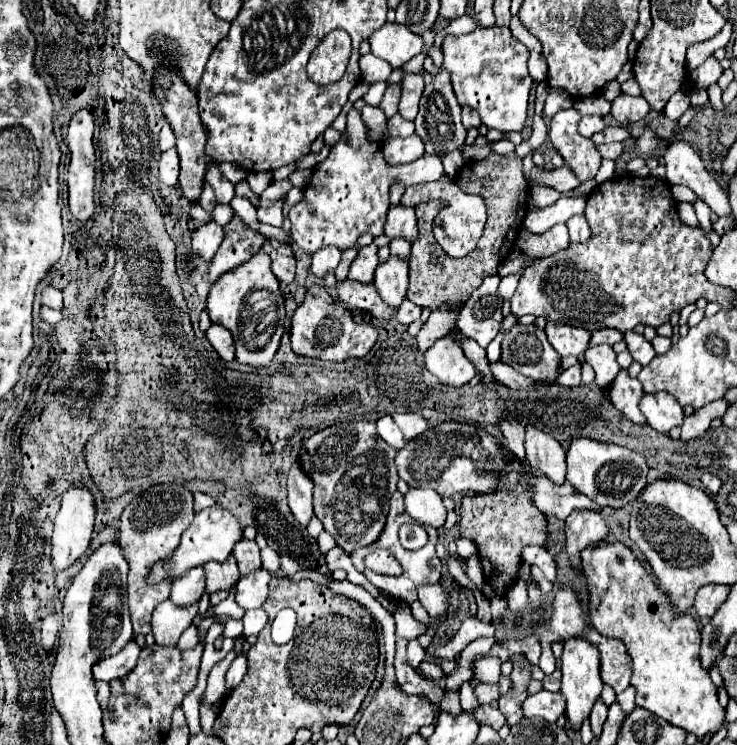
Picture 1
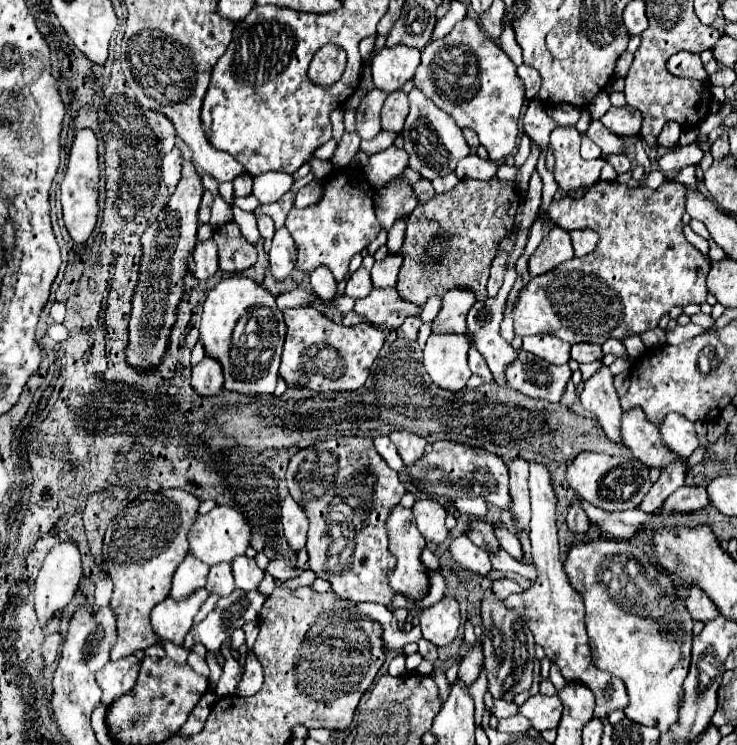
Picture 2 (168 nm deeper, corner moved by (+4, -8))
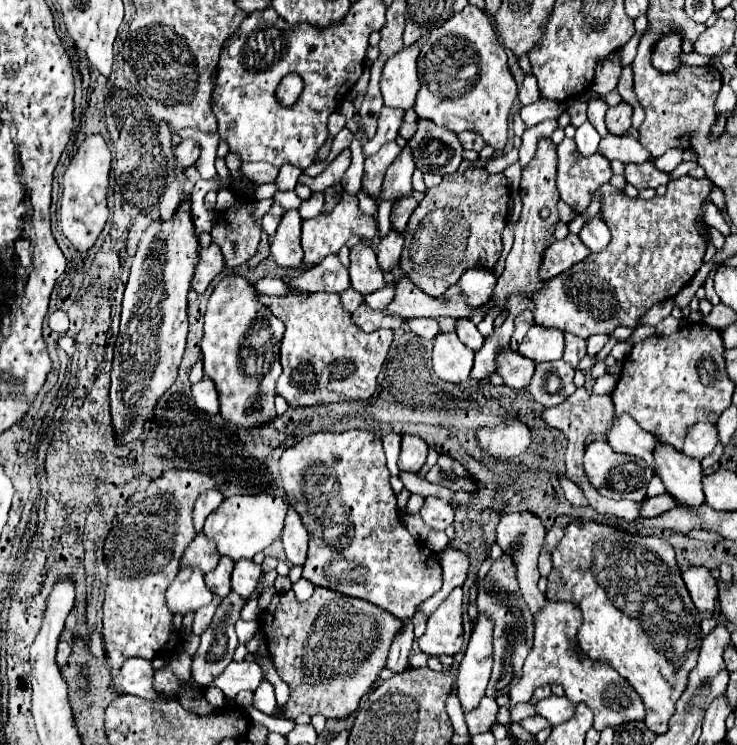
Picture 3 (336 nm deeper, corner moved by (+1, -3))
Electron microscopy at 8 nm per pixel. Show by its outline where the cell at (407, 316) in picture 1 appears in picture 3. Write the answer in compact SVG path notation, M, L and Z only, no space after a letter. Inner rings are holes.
M408 319L408 325L416 335L424 339L432 339L440 331L436 319Z

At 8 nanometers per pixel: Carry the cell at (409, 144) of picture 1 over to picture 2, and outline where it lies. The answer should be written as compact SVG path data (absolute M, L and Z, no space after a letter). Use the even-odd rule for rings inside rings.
M389 146L387 150L381 150L369 158L369 164L365 166L365 180L373 188L381 188L389 180L403 174L403 170L407 168L407 160L409 156L405 156L403 150Z

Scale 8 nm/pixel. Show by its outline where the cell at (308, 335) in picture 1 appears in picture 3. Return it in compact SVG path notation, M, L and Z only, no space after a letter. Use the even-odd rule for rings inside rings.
M316 293L310 297L260 295L260 301L268 305L272 313L286 325L280 347L280 363L284 371L276 383L276 393L280 393L288 405L302 407L366 399L374 393L376 377L392 343L390 329L364 333L350 321L350 313L342 309L336 293Z

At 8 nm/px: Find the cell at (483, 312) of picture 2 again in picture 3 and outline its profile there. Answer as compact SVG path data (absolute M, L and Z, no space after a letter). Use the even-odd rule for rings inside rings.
M508 347L508 351L504 351L504 355L500 355L500 359L496 359L496 373L504 379L504 383L508 387L514 389L522 389L528 385L532 373L534 373L536 363L532 363L530 359L524 359L524 355L520 355L518 351L512 351Z

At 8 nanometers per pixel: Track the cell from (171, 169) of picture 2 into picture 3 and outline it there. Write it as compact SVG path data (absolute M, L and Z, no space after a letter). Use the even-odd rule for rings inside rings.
M182 139L180 145L174 147L174 161L176 161L176 169L186 169L190 165L196 163L200 151L198 151L198 143L194 139Z

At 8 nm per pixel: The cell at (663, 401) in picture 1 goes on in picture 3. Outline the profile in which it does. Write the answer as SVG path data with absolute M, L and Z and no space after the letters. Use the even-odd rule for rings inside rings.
M696 423L696 427L688 429L688 435L686 435L682 451L688 457L704 459L706 455L712 453L716 441L718 441L716 425L712 425L712 423Z

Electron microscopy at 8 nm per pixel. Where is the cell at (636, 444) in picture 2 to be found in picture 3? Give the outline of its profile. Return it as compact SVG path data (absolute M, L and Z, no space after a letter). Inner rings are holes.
M656 439L654 467L656 475L664 481L666 491L678 501L678 505L694 507L704 503L702 465L698 459L692 459L682 451L676 451L676 447L668 447L668 443Z

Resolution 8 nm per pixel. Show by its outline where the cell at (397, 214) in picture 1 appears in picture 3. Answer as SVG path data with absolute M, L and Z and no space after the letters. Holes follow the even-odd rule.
M404 149L400 153L400 157L388 167L384 183L382 183L382 191L380 191L380 201L388 201L388 199L400 199L406 195L412 195L412 173L414 173L416 165L410 157L410 151Z

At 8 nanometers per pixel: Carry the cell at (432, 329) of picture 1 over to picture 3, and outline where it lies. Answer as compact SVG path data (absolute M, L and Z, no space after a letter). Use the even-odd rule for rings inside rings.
M480 267L480 269L468 269L460 281L460 295L464 295L464 299L468 299L468 303L472 303L472 307L480 307L484 303L488 303L488 299L492 297L492 291L496 287L496 277L492 271Z

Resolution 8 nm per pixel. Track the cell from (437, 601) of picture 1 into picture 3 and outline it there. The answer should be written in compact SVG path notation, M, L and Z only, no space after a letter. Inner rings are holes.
M456 587L452 595L428 617L424 635L418 639L420 651L426 655L454 655L464 641L462 631L462 589Z

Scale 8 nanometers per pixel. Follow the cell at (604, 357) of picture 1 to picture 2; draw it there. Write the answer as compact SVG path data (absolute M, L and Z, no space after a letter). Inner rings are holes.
M603 366L593 378L585 382L581 392L581 404L599 420L607 438L621 444L621 406L613 388L613 376L607 366Z

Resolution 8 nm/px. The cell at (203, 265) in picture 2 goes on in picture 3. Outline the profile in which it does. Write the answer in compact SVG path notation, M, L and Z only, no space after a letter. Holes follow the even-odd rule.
M210 245L208 249L200 249L200 263L196 267L194 279L192 279L192 289L196 293L204 293L210 281L224 269L224 257L218 245Z

